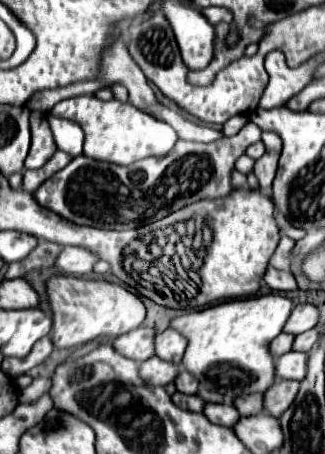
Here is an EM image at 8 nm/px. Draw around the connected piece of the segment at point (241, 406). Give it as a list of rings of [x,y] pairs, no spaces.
[[[250,393],[250,395],[240,395],[232,401],[232,405],[236,407],[236,411],[242,415],[242,417],[248,417],[248,415],[256,415],[262,411],[262,395],[258,393]]]

